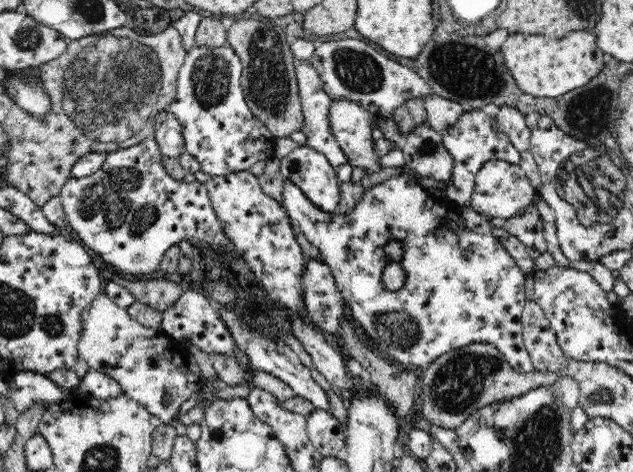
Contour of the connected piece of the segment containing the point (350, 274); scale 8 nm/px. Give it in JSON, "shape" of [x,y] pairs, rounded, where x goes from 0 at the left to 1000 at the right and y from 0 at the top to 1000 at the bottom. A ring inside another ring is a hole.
{"shape":[[[630,369],[624,375],[616,375],[589,394],[583,403],[577,403],[572,419],[553,449],[545,453],[524,453],[506,445],[496,436],[487,417],[480,415],[477,400],[471,398],[461,383],[450,383],[447,403],[447,436],[460,462],[460,475],[464,483],[474,487],[474,494],[480,498],[482,506],[499,523],[506,534],[509,553],[521,568],[528,587],[532,614],[537,619],[539,631],[543,644],[550,648],[555,661],[555,672],[562,678],[566,686],[575,697],[575,708],[585,714],[591,729],[591,737],[599,744],[613,750],[616,758],[629,765],[632,773],[638,773],[645,784],[665,786],[676,778],[694,754],[711,746],[722,737],[746,727],[771,727],[780,731],[795,752],[809,782],[818,790],[842,788],[844,775],[840,761],[831,742],[829,729],[825,716],[823,665],[826,663],[828,648],[834,640],[834,631],[829,623],[829,589],[828,576],[818,566],[814,549],[803,536],[799,521],[793,519],[784,502],[780,502],[780,483],[784,472],[777,462],[752,449],[744,439],[744,432],[720,432],[716,424],[703,415],[690,415],[686,407],[678,407],[670,396],[664,394],[657,379],[648,369]],[[619,508],[629,508],[637,523],[638,538],[635,538],[635,551],[632,557],[619,555],[616,547],[610,544],[610,517],[619,513]],[[616,559],[632,559],[640,574],[641,591],[638,591],[638,606],[630,614],[613,614],[607,608],[603,585],[607,585],[607,572],[616,564]]]}

